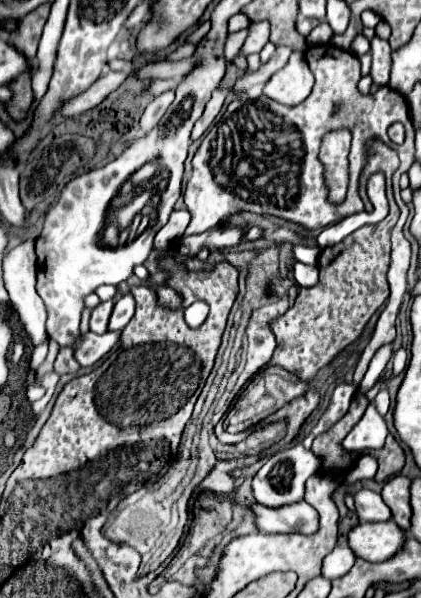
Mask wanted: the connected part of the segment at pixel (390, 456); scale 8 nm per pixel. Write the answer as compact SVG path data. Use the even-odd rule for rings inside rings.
M387 435L387 443L379 451L367 451L379 459L379 471L377 471L377 481L383 481L385 477L397 473L405 465L405 453L401 445L395 441L393 435Z

